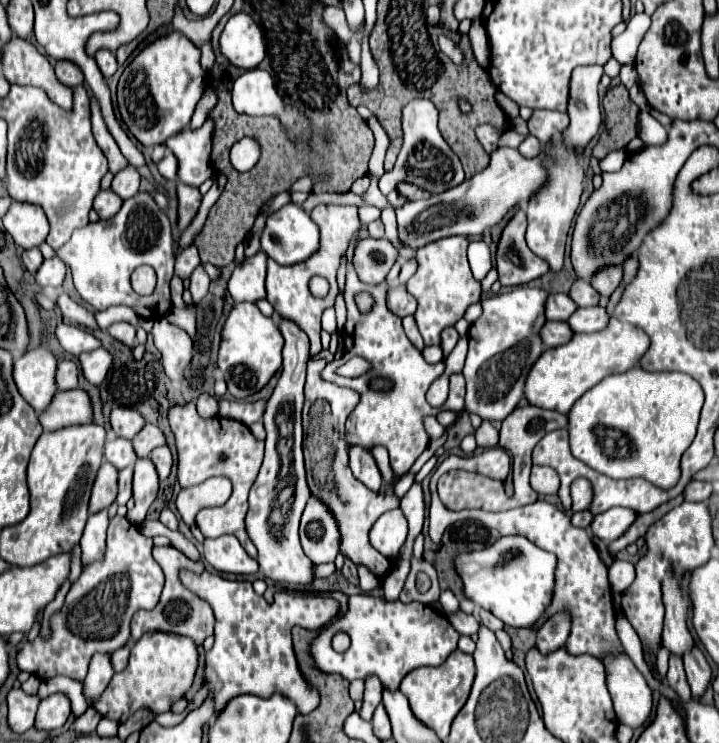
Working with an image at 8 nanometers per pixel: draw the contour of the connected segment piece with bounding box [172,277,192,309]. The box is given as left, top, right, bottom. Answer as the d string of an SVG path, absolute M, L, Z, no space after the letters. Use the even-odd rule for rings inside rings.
M174 277L172 279L172 303L174 307L180 307L180 309L190 309L192 305L186 305L184 299L182 299L182 279L180 277Z

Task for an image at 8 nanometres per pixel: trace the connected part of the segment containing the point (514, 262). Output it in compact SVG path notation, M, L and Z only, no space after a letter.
M518 209L502 231L496 253L496 269L504 287L526 285L548 273L548 265L538 259L526 245L526 225L526 213Z

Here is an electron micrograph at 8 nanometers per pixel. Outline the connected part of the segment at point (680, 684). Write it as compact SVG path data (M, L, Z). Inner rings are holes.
M670 653L670 669L668 669L668 685L680 695L680 699L686 703L690 699L690 685L686 681L686 673L684 673L684 665L682 665L682 657Z

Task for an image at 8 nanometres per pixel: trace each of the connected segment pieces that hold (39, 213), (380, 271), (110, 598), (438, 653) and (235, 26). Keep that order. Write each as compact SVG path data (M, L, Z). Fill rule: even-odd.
M14 201L4 215L4 227L24 249L40 247L48 237L46 213L34 203Z
M364 239L354 249L354 269L360 281L378 285L386 279L398 253L386 239Z
M114 517L108 527L108 547L104 563L92 563L82 569L80 579L70 587L64 609L50 621L54 635L50 641L36 639L18 653L16 661L22 671L40 679L66 675L84 681L90 659L96 653L112 655L130 639L130 619L140 609L152 609L164 587L164 573L152 557L152 539L130 523L126 517ZM92 605L92 607L88 607Z
M368 593L350 595L348 611L342 617L336 617L328 627L310 643L310 657L314 667L322 673L338 673L346 681L366 679L376 675L388 691L398 691L400 681L414 669L424 665L442 665L444 659L456 649L458 631L450 627L444 615L434 611L434 607L424 603L402 603L386 601L384 597L374 597ZM336 631L346 631L352 639L352 645L346 653L336 653L330 645Z
M240 11L232 15L220 37L222 55L236 67L254 69L264 59L264 37L258 23Z

